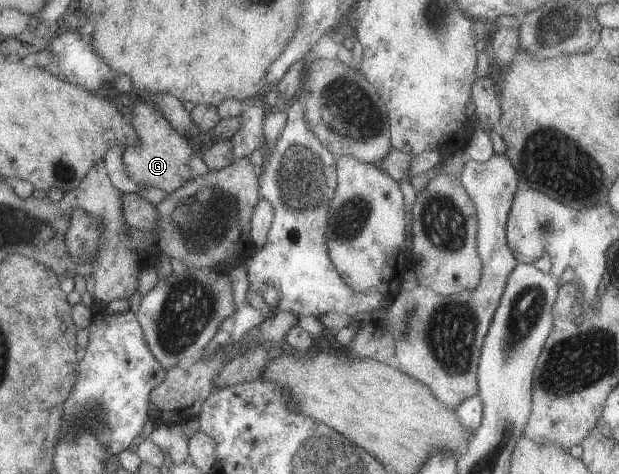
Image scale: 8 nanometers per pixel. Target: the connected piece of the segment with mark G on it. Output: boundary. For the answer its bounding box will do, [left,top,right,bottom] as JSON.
[122,95,197,193]

